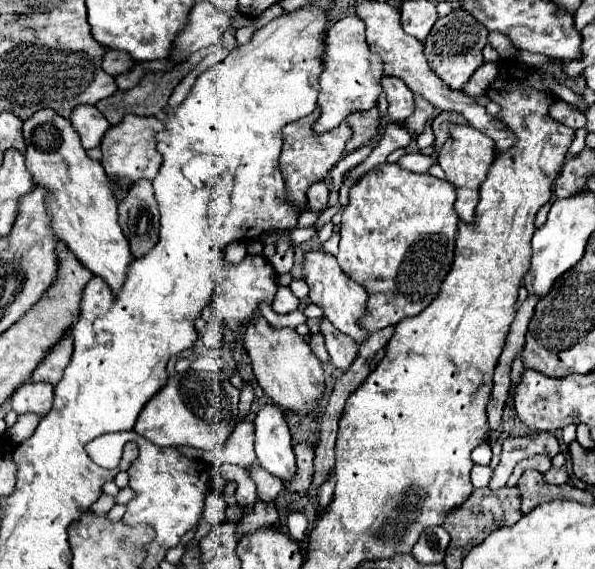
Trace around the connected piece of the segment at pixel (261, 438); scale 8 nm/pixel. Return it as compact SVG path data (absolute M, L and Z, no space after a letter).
M264 405L258 411L254 425L258 463L282 483L288 483L296 473L296 457L282 411L274 405Z

